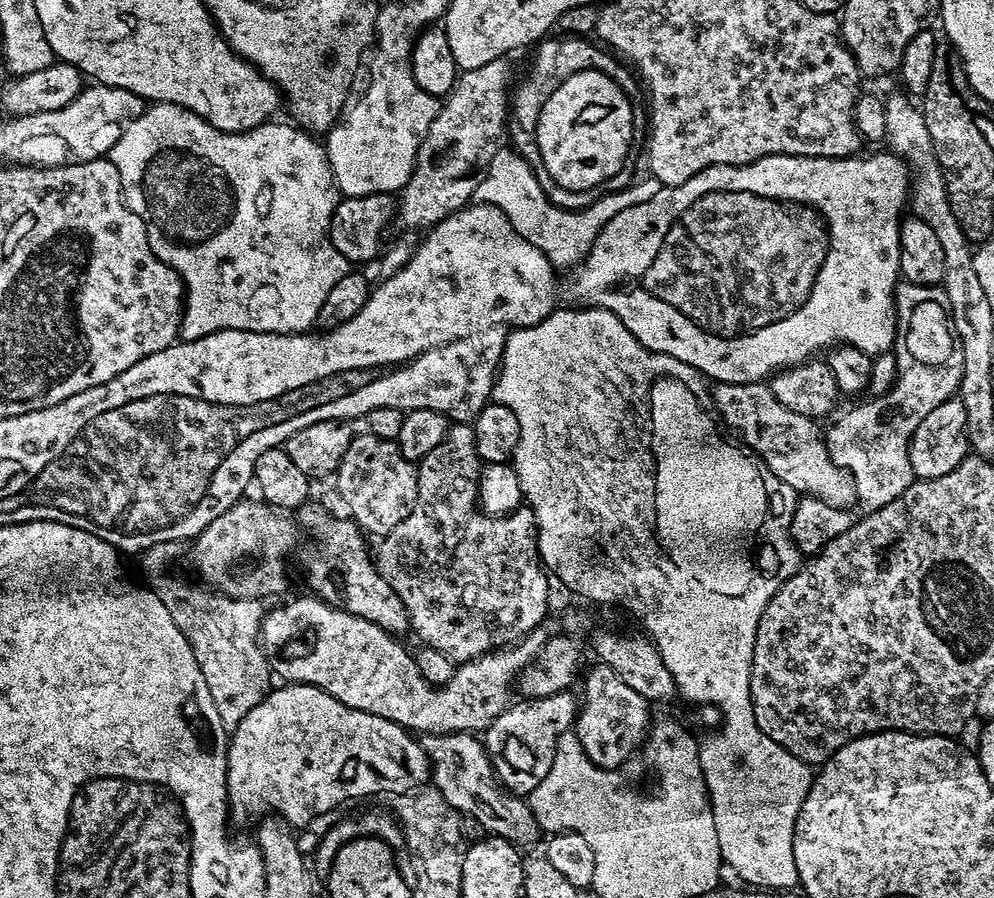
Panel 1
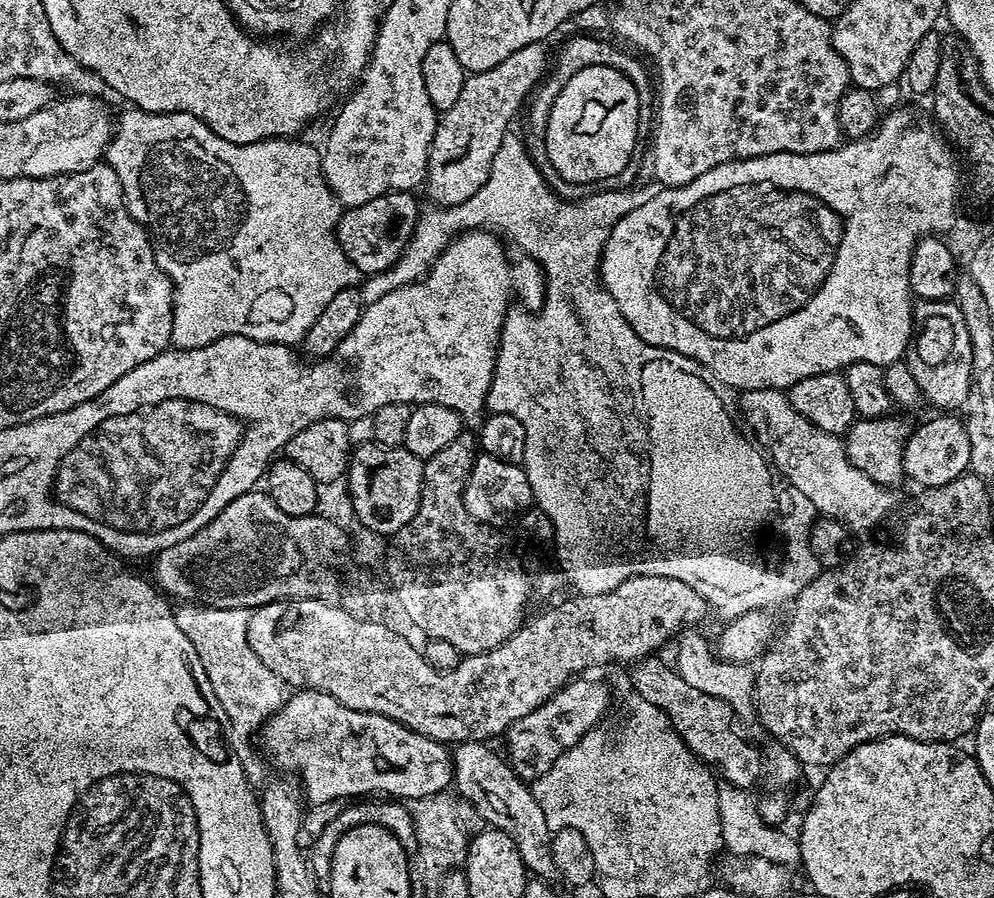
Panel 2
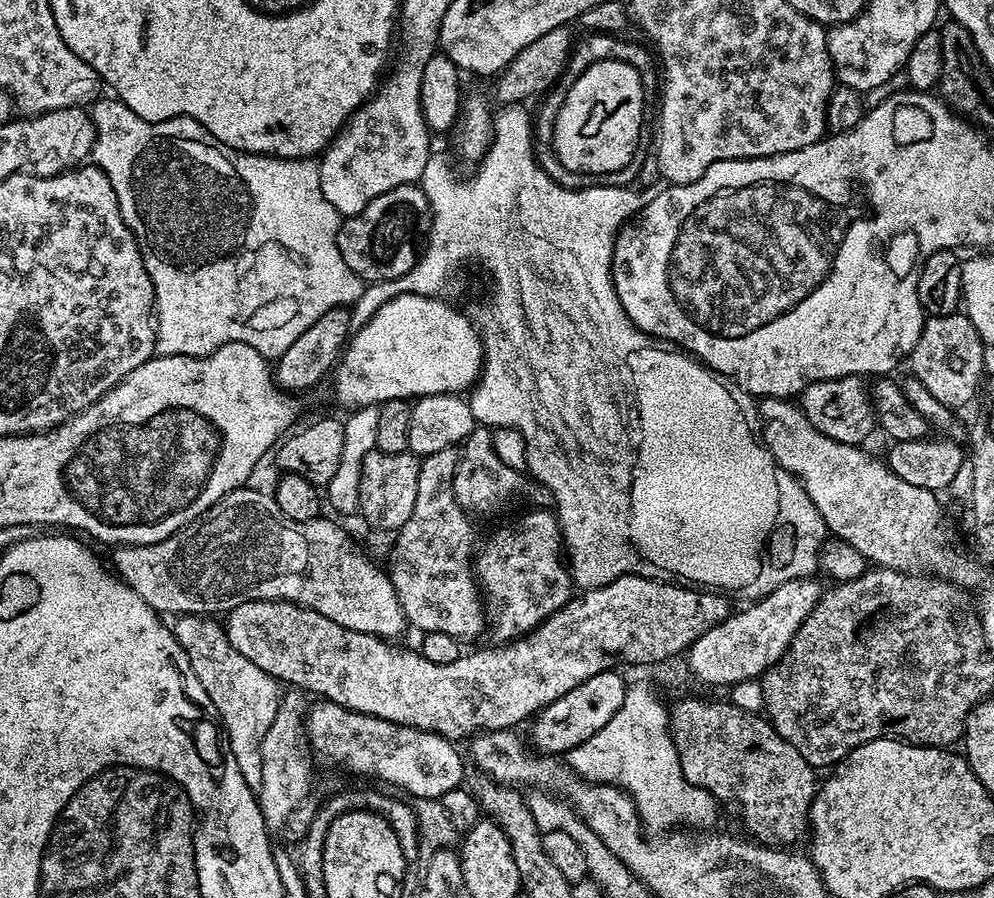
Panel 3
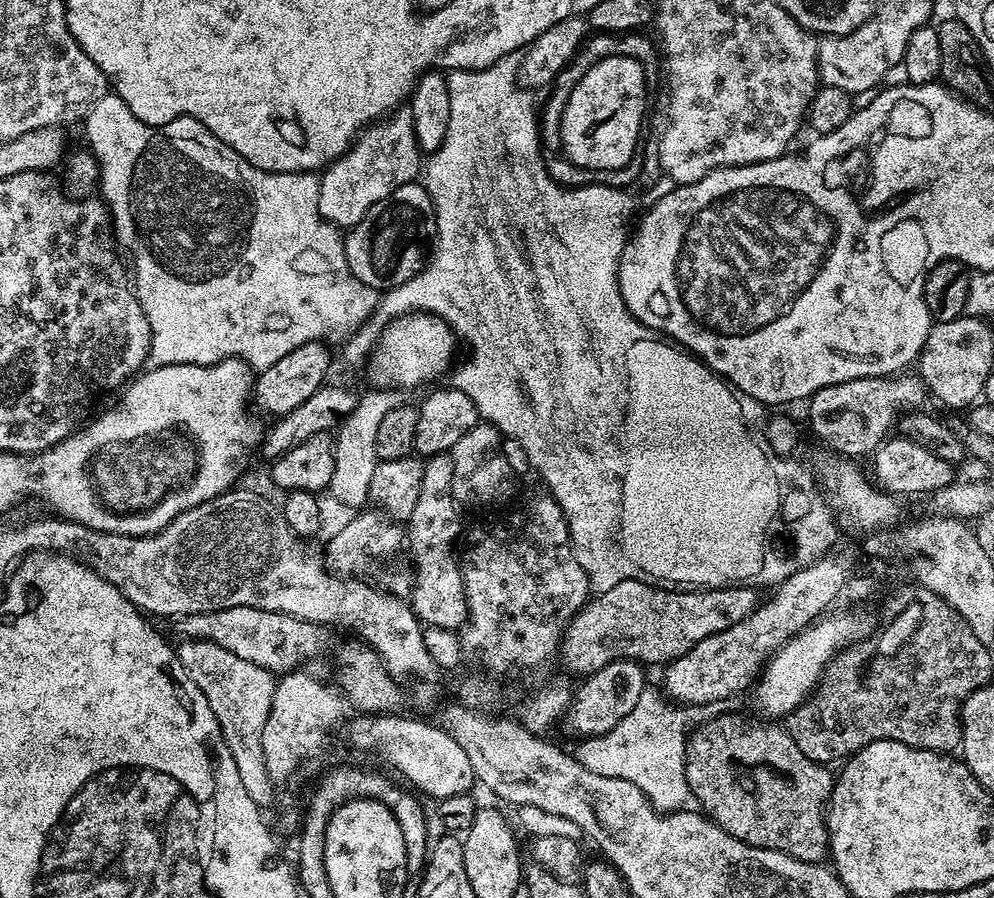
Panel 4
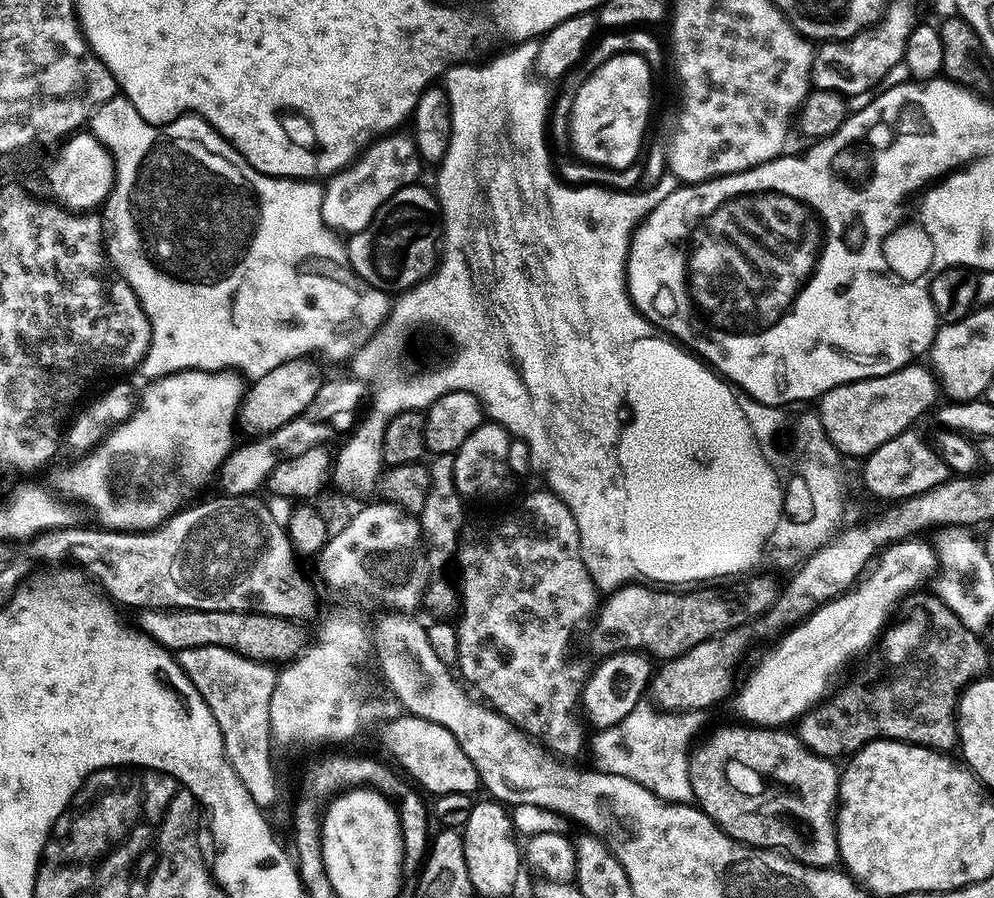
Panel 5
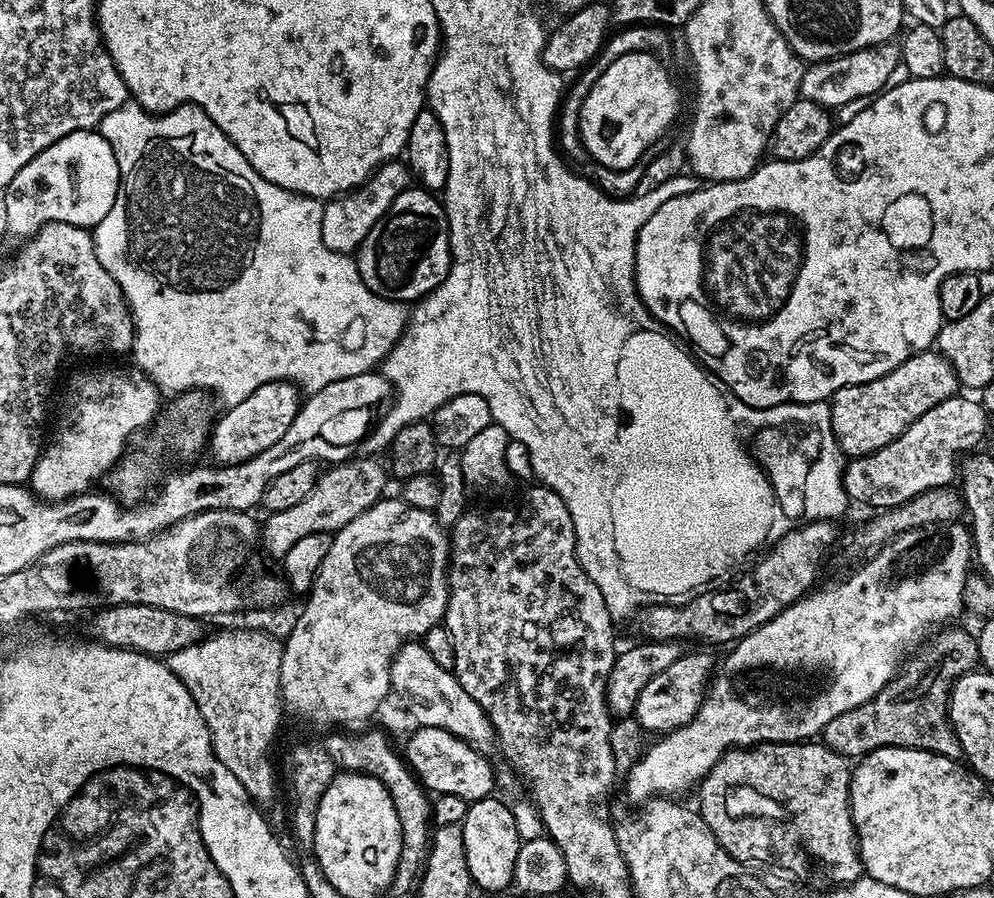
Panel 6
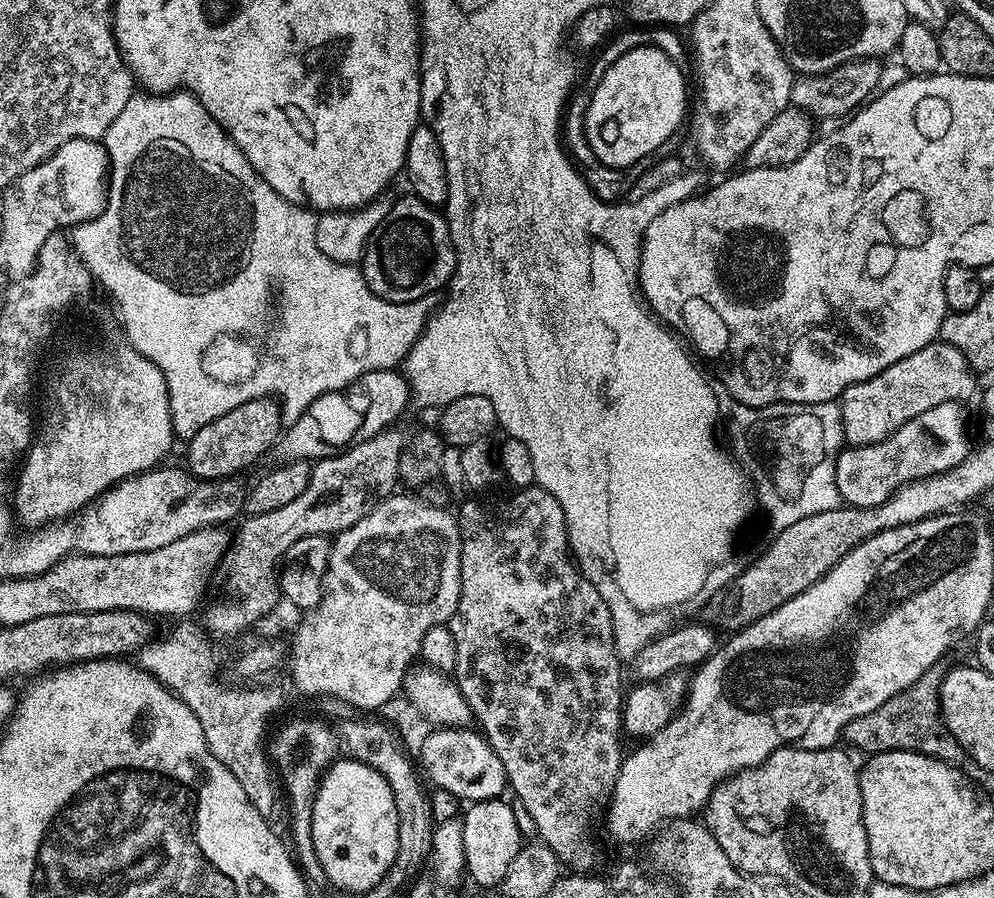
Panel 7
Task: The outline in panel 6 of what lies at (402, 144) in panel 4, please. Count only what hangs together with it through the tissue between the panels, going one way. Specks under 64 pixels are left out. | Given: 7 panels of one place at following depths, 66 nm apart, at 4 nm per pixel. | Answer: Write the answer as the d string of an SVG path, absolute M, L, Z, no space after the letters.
M389 162L373 172L372 177L359 188L327 201L322 214L322 242L326 242L331 252L355 253L378 218L390 210L390 202L394 202L394 198L398 198L398 194L402 194L402 190L409 187L409 184L410 169L407 163Z

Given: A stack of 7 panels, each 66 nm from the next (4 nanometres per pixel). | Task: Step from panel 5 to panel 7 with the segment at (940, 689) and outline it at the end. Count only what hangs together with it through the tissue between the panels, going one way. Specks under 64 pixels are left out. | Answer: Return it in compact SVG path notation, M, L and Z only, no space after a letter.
M943 667L931 668L905 692L900 692L882 706L878 706L878 710L862 718L854 718L854 722L844 727L843 739L849 740L854 747L861 748L864 754L897 750L920 752L923 756L947 764L963 765L963 760L966 760L964 748L958 742L958 738L950 734L950 730L944 725L944 720L940 716L940 681L943 680L944 673Z

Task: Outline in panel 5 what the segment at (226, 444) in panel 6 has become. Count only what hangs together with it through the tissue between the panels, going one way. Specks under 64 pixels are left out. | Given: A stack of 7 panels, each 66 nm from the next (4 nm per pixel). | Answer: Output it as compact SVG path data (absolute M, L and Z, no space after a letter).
M309 359L291 360L284 362L282 366L274 366L270 374L262 374L257 380L251 381L252 389L243 393L238 409L238 424L245 428L249 437L269 436L274 430L286 426L310 402L314 402L314 394L318 394L322 383L319 368L314 364L315 361Z

